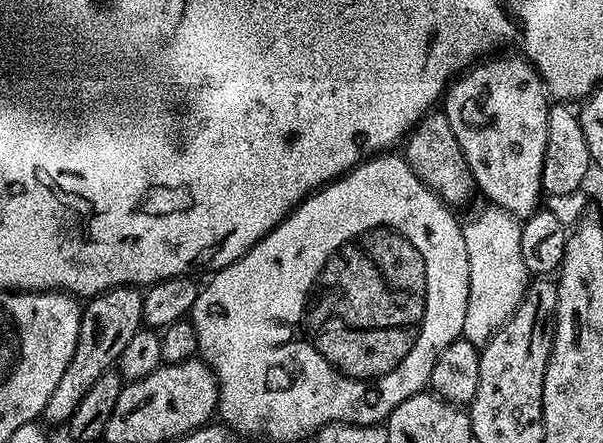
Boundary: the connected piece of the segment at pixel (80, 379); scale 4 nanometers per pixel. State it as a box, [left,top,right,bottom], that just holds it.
[43,285,143,424]

